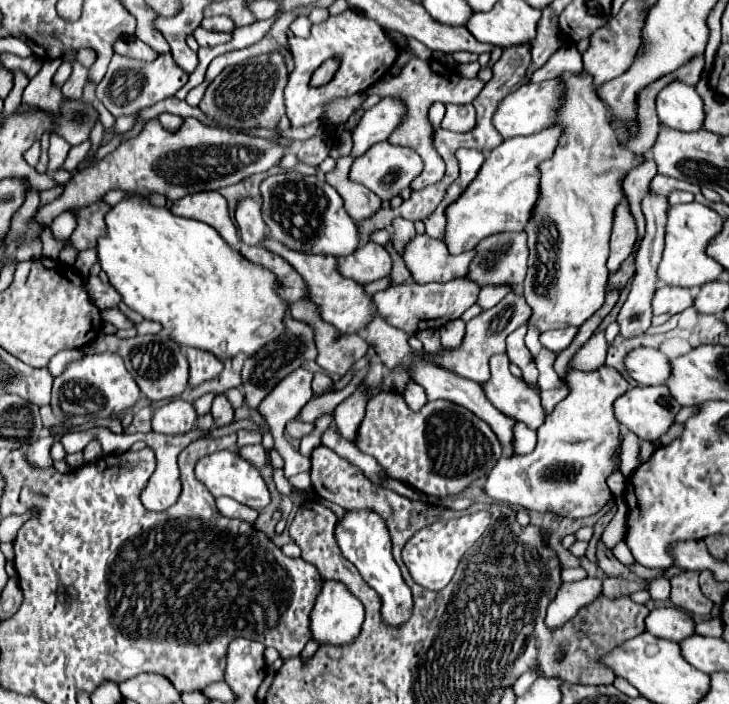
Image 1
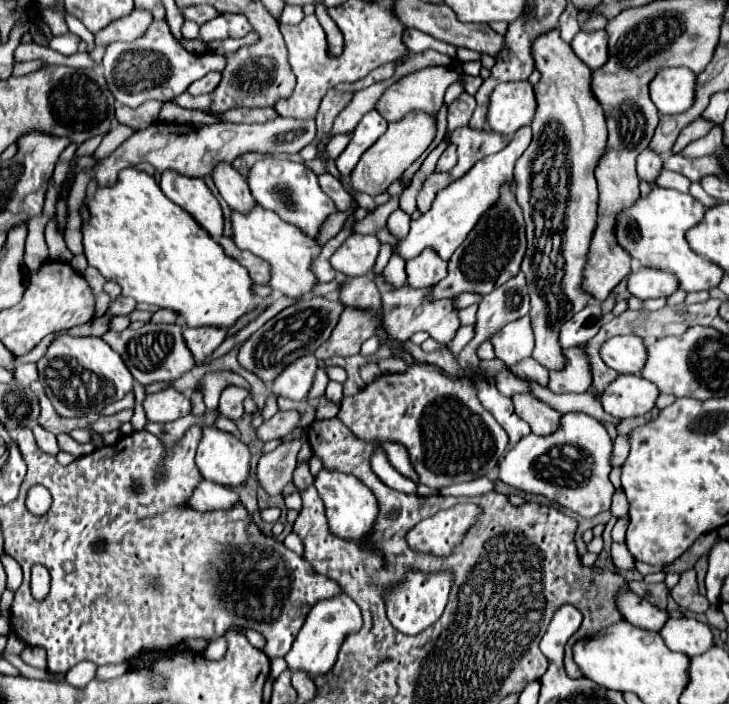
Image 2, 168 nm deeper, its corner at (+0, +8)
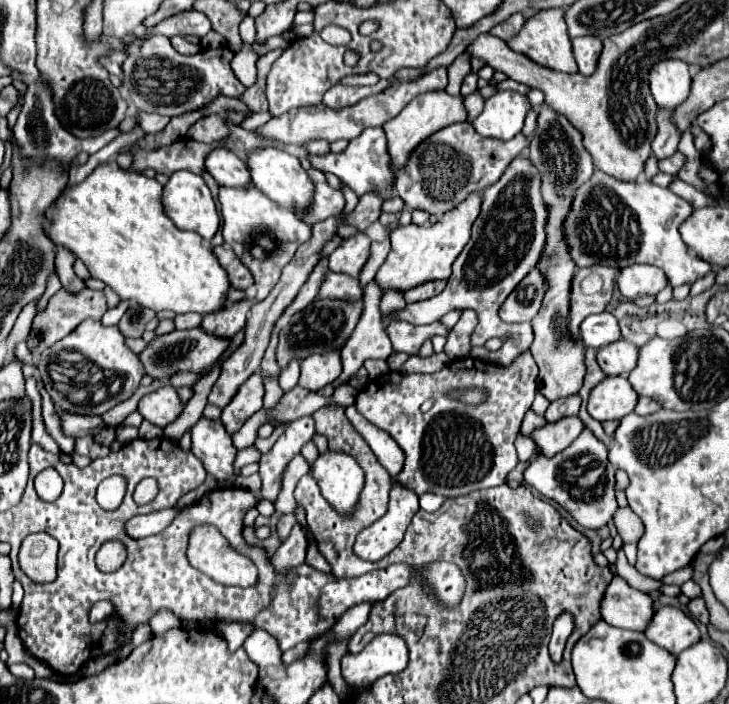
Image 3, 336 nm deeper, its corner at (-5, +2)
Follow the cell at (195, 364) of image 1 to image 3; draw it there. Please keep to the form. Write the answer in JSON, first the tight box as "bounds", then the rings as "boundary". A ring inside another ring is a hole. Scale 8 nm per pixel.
{"bounds":[200,300,252,340],"boundary":[[[242,300],[236,304],[230,304],[230,310],[222,310],[222,314],[208,314],[200,328],[208,334],[214,334],[218,338],[226,338],[230,340],[232,336],[236,336],[244,324],[246,324],[246,316],[250,312],[252,302],[250,300]]]}

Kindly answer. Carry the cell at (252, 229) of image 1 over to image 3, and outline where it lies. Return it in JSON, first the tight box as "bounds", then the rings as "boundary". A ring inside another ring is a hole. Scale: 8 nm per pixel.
{"bounds":[206,148,250,188],"boundary":[[[218,148],[206,158],[208,174],[224,188],[248,188],[250,172],[246,164],[228,148]]]}

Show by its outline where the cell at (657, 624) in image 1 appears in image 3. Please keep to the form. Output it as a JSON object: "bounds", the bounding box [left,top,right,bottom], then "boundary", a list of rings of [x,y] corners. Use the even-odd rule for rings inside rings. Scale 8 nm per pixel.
{"bounds":[602,576,654,632],"boundary":[[[614,576],[604,600],[602,600],[602,620],[612,626],[644,632],[654,618],[652,598],[632,586],[620,576]]]}

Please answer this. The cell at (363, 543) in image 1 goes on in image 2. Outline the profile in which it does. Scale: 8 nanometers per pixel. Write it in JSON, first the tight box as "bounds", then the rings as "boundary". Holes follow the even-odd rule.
{"bounds":[313,468,379,542],"boundary":[[[321,468],[319,474],[313,480],[313,486],[317,488],[321,500],[325,502],[329,528],[335,536],[359,542],[371,530],[371,526],[377,518],[377,512],[379,512],[377,510],[377,500],[373,496],[373,492],[365,484],[361,484],[361,480],[357,480],[357,476],[333,472],[329,468]]]}

